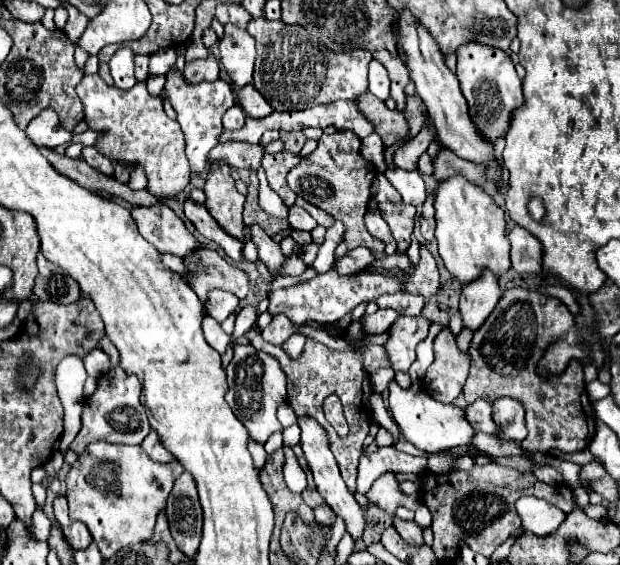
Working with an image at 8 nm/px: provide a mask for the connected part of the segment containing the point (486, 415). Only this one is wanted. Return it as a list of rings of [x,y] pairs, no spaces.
[[[478,399],[476,403],[466,407],[466,415],[468,415],[468,421],[472,423],[472,427],[476,427],[476,431],[482,431],[488,435],[500,433],[500,427],[492,419],[492,403],[490,401]]]

